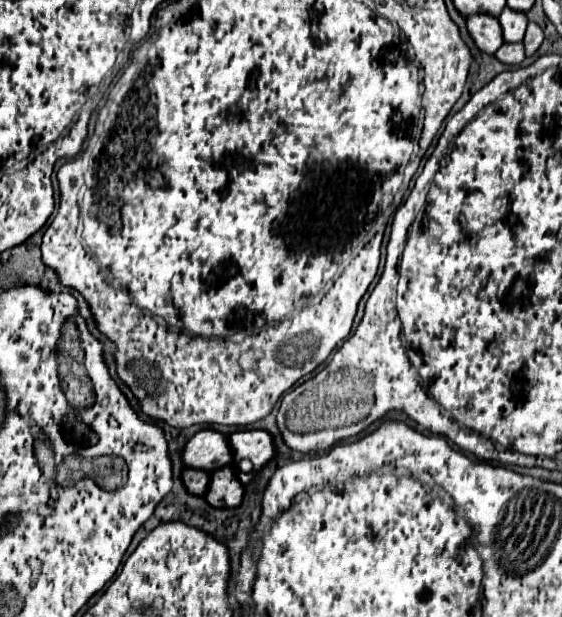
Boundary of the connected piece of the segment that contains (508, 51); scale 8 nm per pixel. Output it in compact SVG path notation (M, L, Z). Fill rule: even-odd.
M507 42L495 52L495 58L505 64L521 64L525 60L525 46L523 42Z

